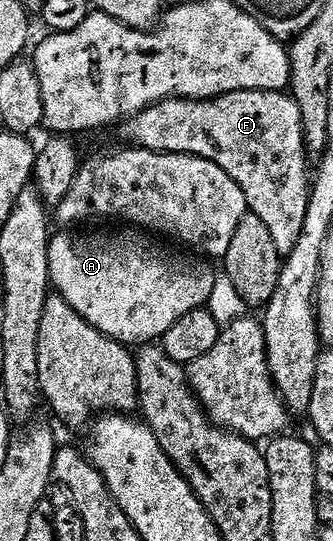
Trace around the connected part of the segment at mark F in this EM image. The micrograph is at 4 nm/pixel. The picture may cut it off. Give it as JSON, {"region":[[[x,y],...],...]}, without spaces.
{"region":[[[239,90],[223,94],[220,98],[207,98],[199,102],[189,98],[168,98],[155,106],[132,115],[123,123],[125,143],[142,150],[159,154],[193,154],[210,160],[226,172],[242,188],[248,201],[249,211],[266,224],[281,256],[294,252],[302,226],[306,224],[310,174],[310,151],[304,137],[302,112],[291,93],[278,90]]]}

